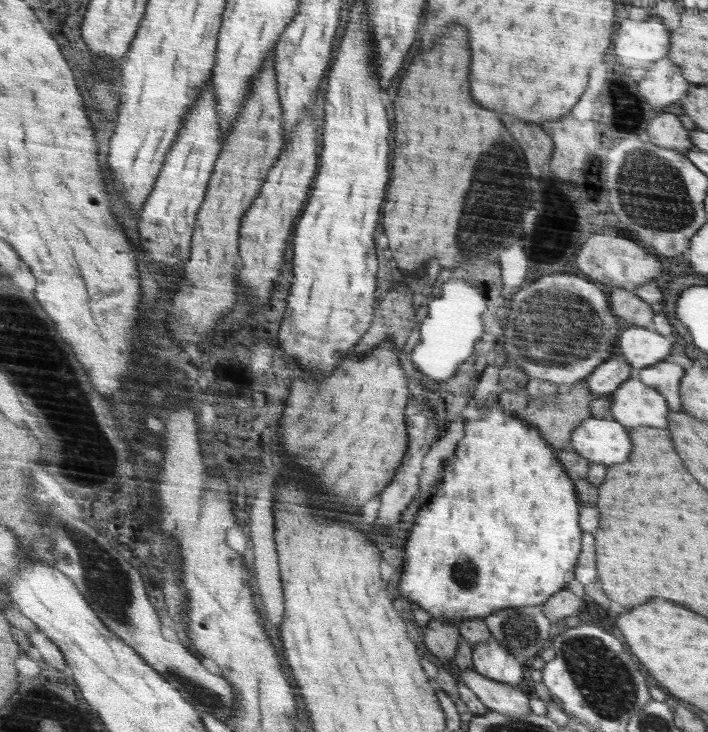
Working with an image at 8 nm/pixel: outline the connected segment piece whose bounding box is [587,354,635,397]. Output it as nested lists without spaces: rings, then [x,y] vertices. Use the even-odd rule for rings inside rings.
[[[622,355],[603,362],[587,377],[587,385],[595,396],[603,397],[614,393],[624,381],[635,377],[634,368]]]

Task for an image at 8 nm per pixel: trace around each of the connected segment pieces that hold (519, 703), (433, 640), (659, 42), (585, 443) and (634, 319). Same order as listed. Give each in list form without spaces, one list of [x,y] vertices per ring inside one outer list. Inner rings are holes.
[[[474,668],[460,670],[465,685],[476,694],[489,710],[510,716],[526,716],[531,713],[528,694],[518,686],[492,680],[482,676]]]
[[[434,620],[423,629],[426,648],[444,665],[455,658],[459,647],[459,627],[445,620]]]
[[[654,15],[650,20],[642,22],[632,22],[632,20],[622,20],[616,32],[616,42],[614,54],[620,58],[628,58],[628,48],[630,56],[644,60],[644,62],[654,62],[660,60],[668,54],[670,48],[669,29],[660,24],[660,18]]]
[[[588,418],[573,431],[570,447],[591,462],[622,464],[632,452],[629,428],[616,420]]]
[[[612,290],[610,294],[612,294],[612,307],[622,320],[626,320],[628,324],[634,324],[634,326],[655,330],[654,324],[652,324],[654,310],[650,308],[650,304],[642,302],[634,292],[628,292],[628,290]]]

